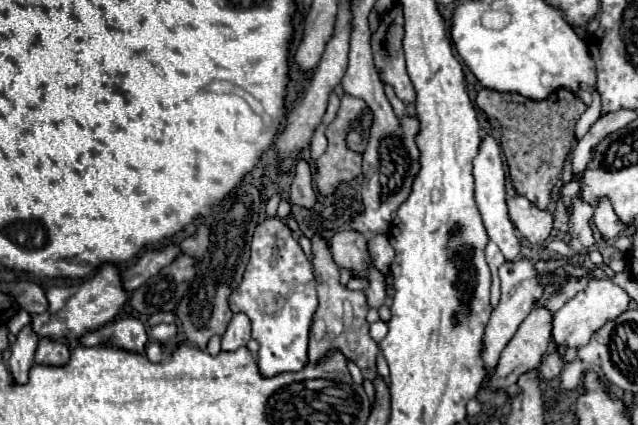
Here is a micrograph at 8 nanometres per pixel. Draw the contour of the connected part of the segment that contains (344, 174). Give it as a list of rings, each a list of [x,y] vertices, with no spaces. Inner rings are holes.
[[[348,93],[340,97],[338,115],[326,127],[328,149],[316,161],[316,185],[322,195],[332,193],[340,181],[352,181],[356,175],[362,173],[362,157],[346,149],[344,137],[350,129],[350,121],[360,115],[364,105],[366,103],[362,99],[356,99]]]

